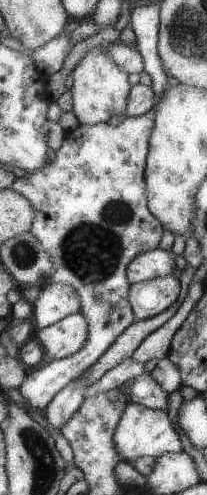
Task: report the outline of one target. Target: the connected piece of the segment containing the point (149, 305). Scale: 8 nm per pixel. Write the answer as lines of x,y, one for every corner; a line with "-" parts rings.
178,273
165,277
155,277
133,284
130,289
130,301
137,321
144,321
169,309
181,293
181,281

